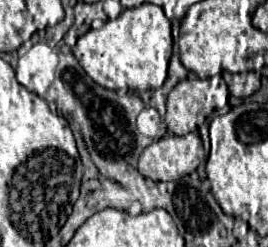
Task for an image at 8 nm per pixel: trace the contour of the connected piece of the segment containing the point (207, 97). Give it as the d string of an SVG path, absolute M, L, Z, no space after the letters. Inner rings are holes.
M189 72L184 81L180 81L170 93L166 101L167 134L186 135L203 124L206 117L217 109L228 105L230 93L220 75L209 79L198 79L194 72Z

